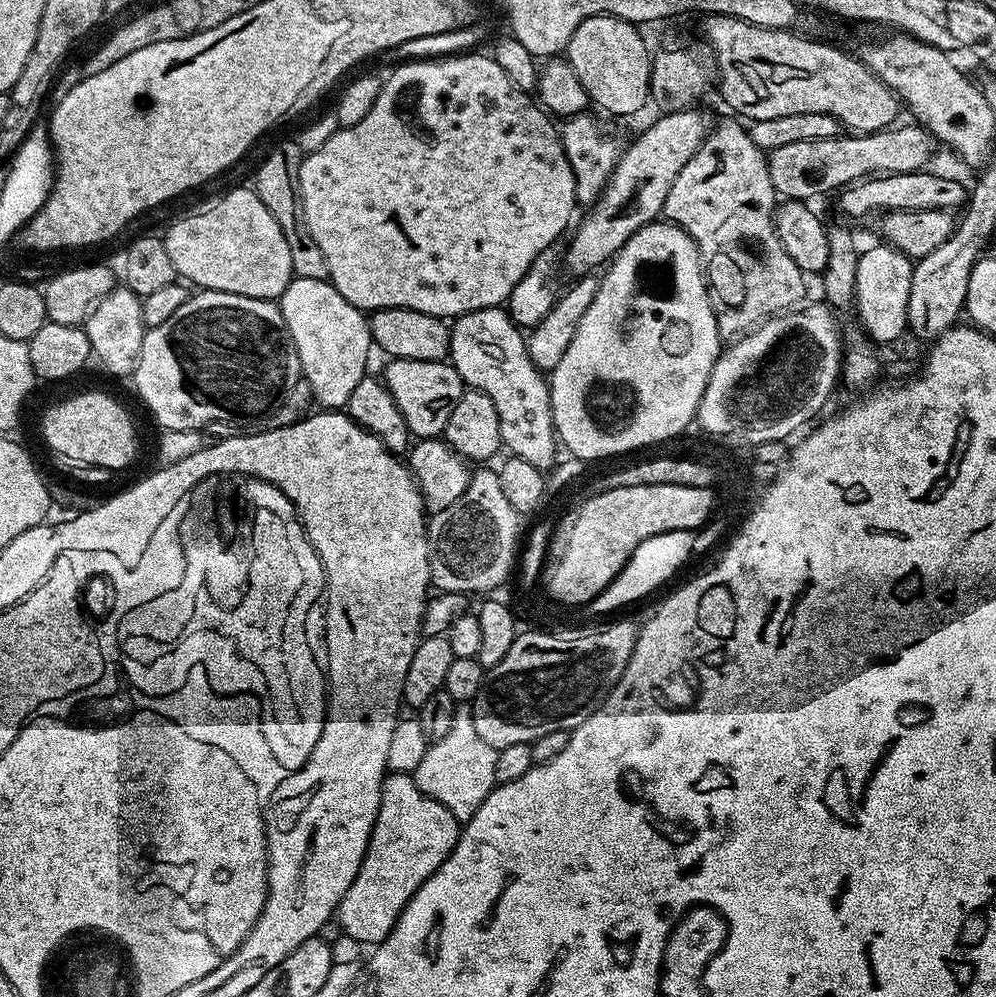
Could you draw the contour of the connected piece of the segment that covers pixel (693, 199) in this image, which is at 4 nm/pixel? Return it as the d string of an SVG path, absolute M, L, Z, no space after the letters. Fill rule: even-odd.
M731 119L722 121L717 128L715 125L714 140L716 136L716 144L705 142L696 151L694 158L690 158L690 162L686 162L686 166L682 166L678 178L674 178L674 186L670 186L670 194L666 194L662 216L667 223L677 224L694 241L696 248L700 251L700 263L704 269L704 278L708 281L708 297L712 303L714 318L716 319L716 325L718 326L721 337L739 338L744 333L751 332L757 324L763 324L768 317L775 316L785 310L791 309L793 306L799 305L801 303L799 300L804 296L804 280L806 280L806 276L805 273L801 272L799 266L796 265L794 258L790 258L790 254L786 254L786 246L782 246L782 242L776 233L776 221L774 217L778 207L778 193L774 182L770 178L768 157L761 148L754 146L747 127L739 119Z

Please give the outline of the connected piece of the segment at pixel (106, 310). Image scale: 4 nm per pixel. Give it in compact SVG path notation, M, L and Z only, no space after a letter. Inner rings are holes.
M113 287L107 292L88 314L82 327L90 338L92 356L100 359L100 364L112 376L131 377L138 366L146 325L140 309L141 297L136 296L129 288Z

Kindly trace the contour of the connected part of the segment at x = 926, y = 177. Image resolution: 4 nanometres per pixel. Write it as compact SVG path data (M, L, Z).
M932 170L922 172L898 172L880 174L875 178L865 178L839 193L840 208L852 220L860 220L871 212L929 212L930 210L960 210L965 207L970 196L969 189L963 188L948 176L935 176Z

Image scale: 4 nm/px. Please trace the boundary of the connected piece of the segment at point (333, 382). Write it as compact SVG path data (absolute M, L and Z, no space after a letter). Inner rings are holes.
M293 277L278 301L284 324L295 343L303 379L311 388L313 401L324 410L343 409L362 377L367 375L372 335L367 315L346 302L331 281Z

